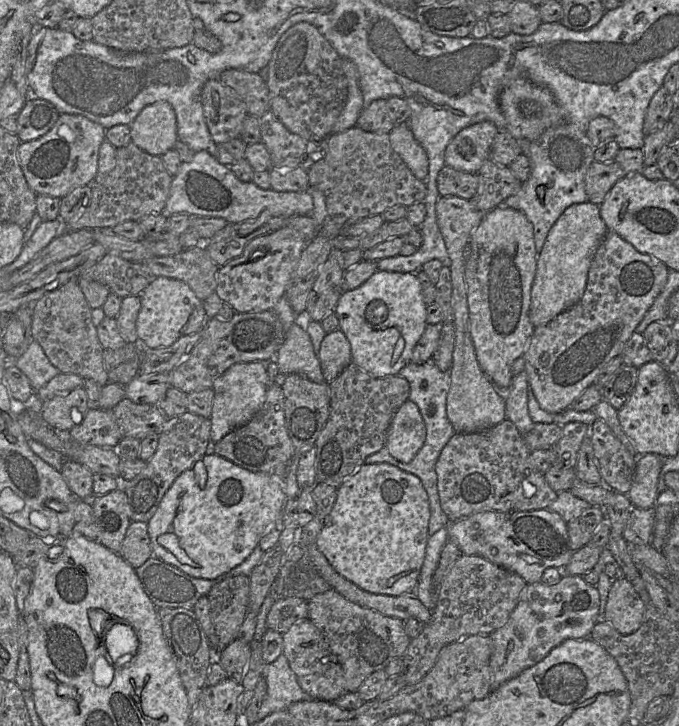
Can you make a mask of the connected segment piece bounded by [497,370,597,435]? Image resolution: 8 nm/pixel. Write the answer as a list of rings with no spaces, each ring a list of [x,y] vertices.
[[[525,370],[513,376],[508,390],[497,389],[498,394],[506,400],[505,416],[525,435],[534,423],[555,423],[563,426],[569,422],[582,422],[592,426],[597,418],[594,411],[576,411],[567,408],[560,413],[543,410],[536,399]]]

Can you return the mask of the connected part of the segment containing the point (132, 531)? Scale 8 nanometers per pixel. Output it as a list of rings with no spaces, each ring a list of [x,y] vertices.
[[[131,521],[119,555],[134,569],[142,566],[153,556],[147,523]]]

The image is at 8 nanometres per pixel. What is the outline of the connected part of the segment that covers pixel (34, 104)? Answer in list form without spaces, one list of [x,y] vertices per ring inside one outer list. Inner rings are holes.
[[[27,99],[17,115],[17,135],[21,142],[36,140],[46,134],[60,116],[54,105],[44,99]]]

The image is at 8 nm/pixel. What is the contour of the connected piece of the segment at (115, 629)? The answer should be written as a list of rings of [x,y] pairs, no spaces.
[[[125,622],[112,623],[104,631],[103,645],[114,665],[124,665],[135,655],[139,640],[133,628]]]

